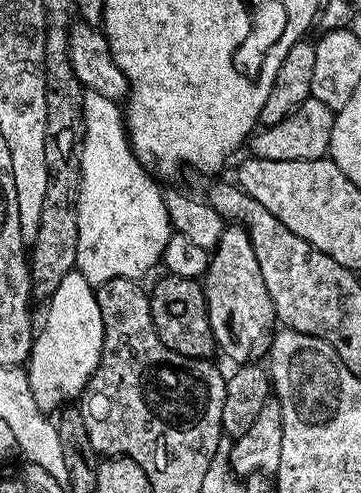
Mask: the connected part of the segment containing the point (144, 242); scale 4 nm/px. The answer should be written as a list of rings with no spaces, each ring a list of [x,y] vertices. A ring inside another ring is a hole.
[[[89,90],[84,91],[84,143],[80,153],[80,195],[76,211],[78,256],[75,269],[86,276],[94,288],[115,278],[143,279],[147,270],[161,265],[166,244],[174,233],[166,212],[164,190],[134,156],[121,107]]]

